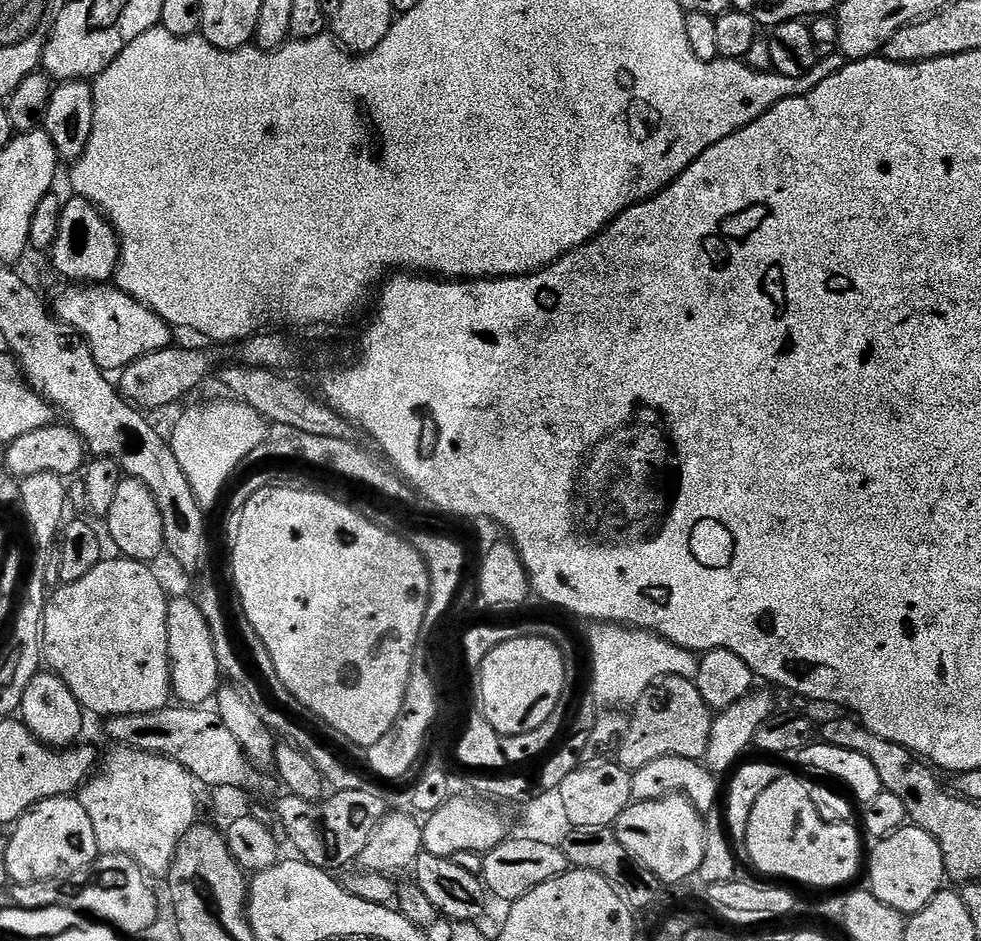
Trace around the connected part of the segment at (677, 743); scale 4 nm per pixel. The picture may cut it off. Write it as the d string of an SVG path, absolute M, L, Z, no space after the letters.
M663 676L631 709L628 733L620 747L618 762L627 772L634 773L646 766L646 762L654 762L654 758L677 756L703 761L706 746L710 746L713 719L713 709L702 698L695 680Z

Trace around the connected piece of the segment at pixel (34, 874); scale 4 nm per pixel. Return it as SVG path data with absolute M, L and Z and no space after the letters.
M55 796L33 804L30 811L24 813L11 829L12 836L7 837L6 870L13 885L37 884L43 880L63 881L65 878L83 873L83 868L97 863L101 855L98 841L94 838L93 823L76 798L72 796Z

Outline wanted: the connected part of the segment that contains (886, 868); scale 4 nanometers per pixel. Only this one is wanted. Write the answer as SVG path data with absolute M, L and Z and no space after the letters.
M905 826L873 844L872 857L866 860L866 876L868 872L867 887L878 902L886 902L886 906L905 914L921 912L945 887L942 850L926 830Z

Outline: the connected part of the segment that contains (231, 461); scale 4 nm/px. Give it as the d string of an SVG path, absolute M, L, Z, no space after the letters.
M235 398L223 399L186 409L170 435L174 458L178 458L178 466L182 466L182 474L186 474L190 490L194 490L194 498L205 510L211 510L219 502L224 483L235 474L240 463L247 461L250 450L264 441L270 427L269 421L248 404Z

